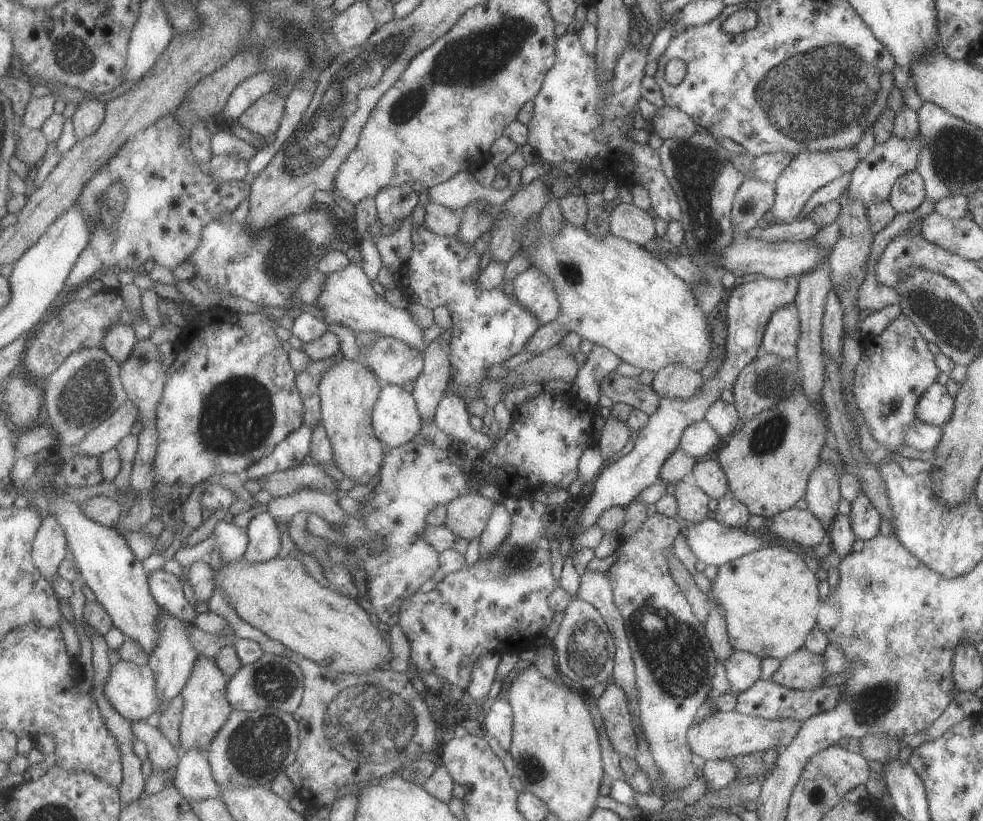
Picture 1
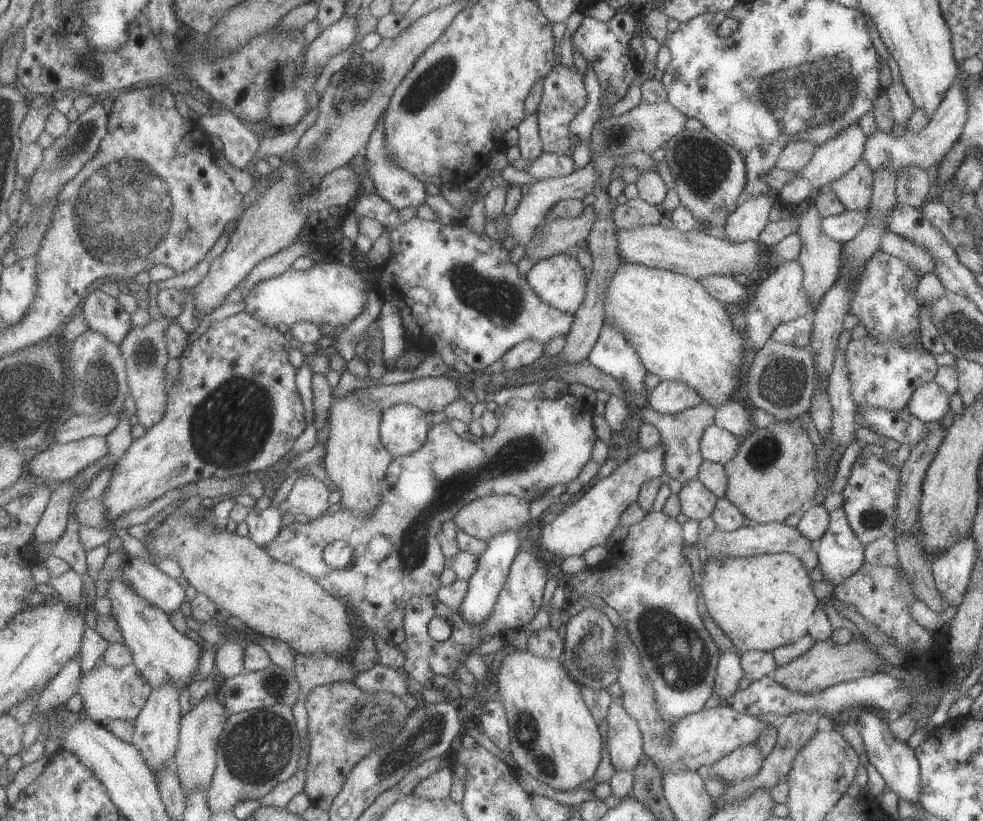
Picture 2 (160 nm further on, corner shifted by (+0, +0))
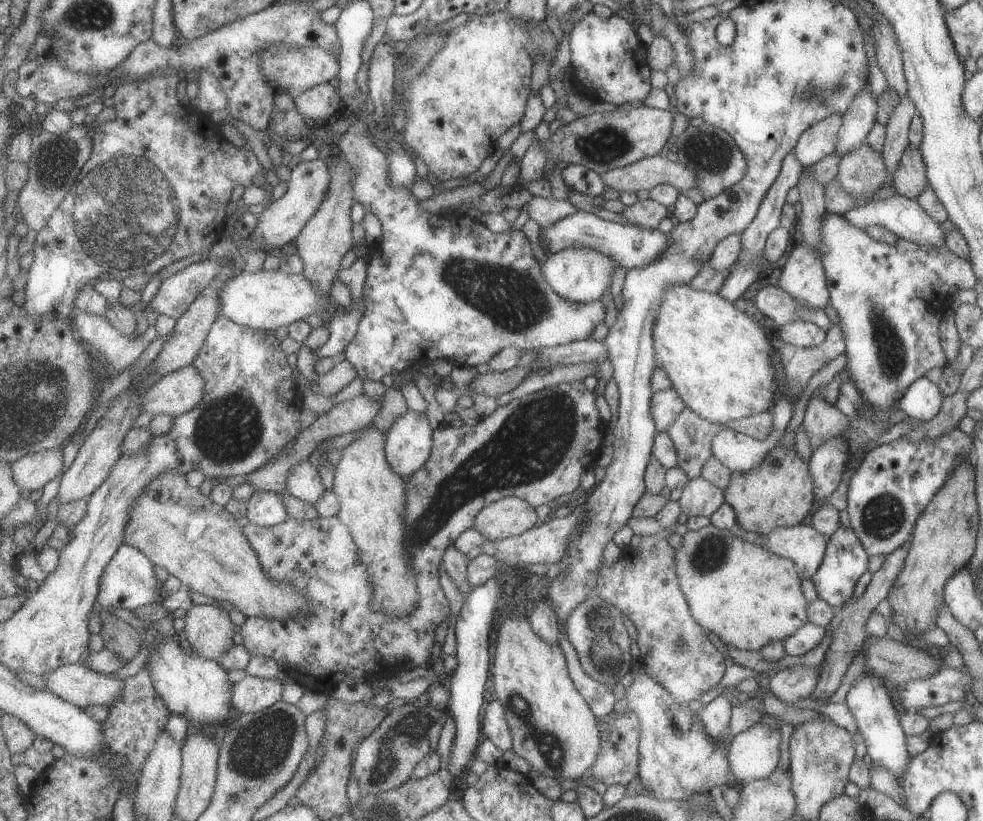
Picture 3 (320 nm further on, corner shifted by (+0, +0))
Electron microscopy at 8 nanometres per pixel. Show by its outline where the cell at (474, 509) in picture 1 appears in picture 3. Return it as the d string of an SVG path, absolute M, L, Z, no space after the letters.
M507 497L484 507L474 528L487 538L498 541L522 535L535 525L535 506L519 497Z

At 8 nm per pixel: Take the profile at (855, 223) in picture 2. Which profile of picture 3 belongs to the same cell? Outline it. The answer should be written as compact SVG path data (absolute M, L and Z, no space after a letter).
M895 195L886 199L873 200L862 207L852 207L845 211L844 219L857 228L866 229L866 226L877 225L895 234L896 237L915 241L920 245L944 246L944 233L936 223L917 203L916 199L908 199Z

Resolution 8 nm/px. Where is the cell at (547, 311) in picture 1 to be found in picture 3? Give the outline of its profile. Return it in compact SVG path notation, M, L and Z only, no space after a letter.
M568 248L549 254L541 261L544 279L565 300L574 303L590 303L599 300L611 284L611 272L618 264L606 254L592 248Z

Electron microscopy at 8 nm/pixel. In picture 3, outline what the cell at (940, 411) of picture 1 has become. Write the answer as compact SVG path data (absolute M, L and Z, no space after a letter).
M925 375L914 380L903 392L898 400L901 412L921 421L928 421L937 414L943 396L938 386L931 383Z

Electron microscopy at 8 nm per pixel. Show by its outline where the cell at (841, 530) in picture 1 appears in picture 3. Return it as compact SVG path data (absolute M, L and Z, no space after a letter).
M841 525L833 534L827 538L823 560L819 568L810 578L814 584L817 598L826 602L830 607L839 608L850 599L857 578L867 570L867 553L863 550L861 543L857 540L851 528Z

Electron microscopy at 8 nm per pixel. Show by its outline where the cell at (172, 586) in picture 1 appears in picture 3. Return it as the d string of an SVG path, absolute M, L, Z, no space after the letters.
M125 543L106 566L100 582L98 602L103 608L125 608L132 612L136 608L159 602L166 596L163 583L157 578L154 562L142 550Z

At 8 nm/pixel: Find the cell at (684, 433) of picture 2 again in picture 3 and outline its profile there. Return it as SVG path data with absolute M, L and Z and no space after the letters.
M683 407L667 427L666 433L676 450L677 467L683 470L689 479L700 476L703 463L712 456L710 444L720 428L687 407Z

